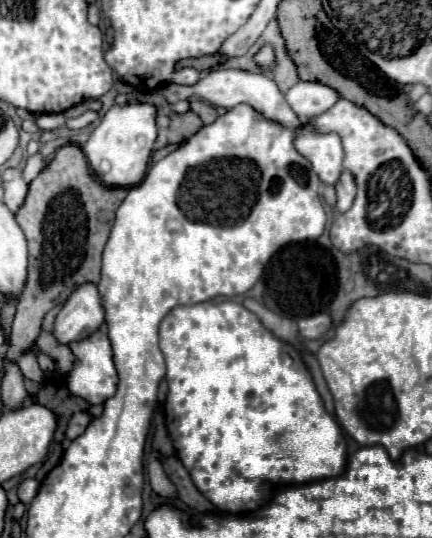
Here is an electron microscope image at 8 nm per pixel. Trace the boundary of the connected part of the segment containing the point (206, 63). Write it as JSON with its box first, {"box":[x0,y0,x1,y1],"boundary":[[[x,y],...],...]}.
{"box":[177,53,229,71],"boundary":[[[221,53],[219,55],[205,55],[205,57],[197,57],[197,59],[183,59],[177,63],[177,69],[183,69],[183,67],[193,67],[197,71],[209,71],[213,67],[217,67],[219,63],[227,61],[229,57],[223,57]]]}

